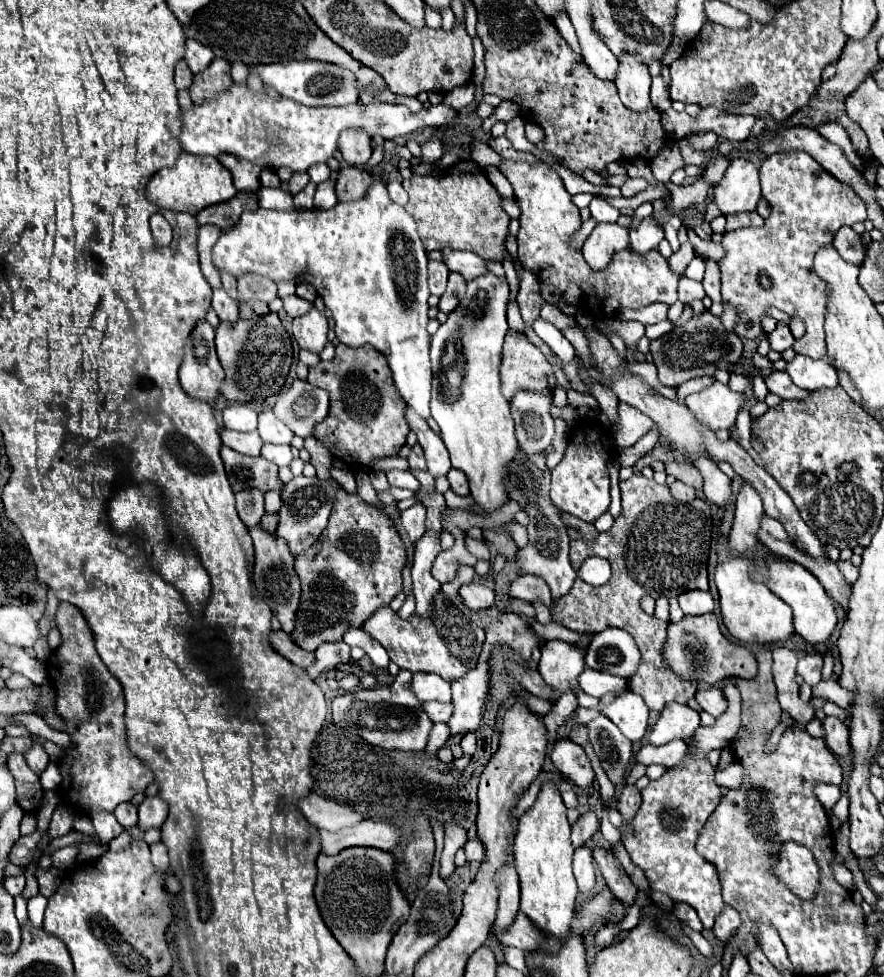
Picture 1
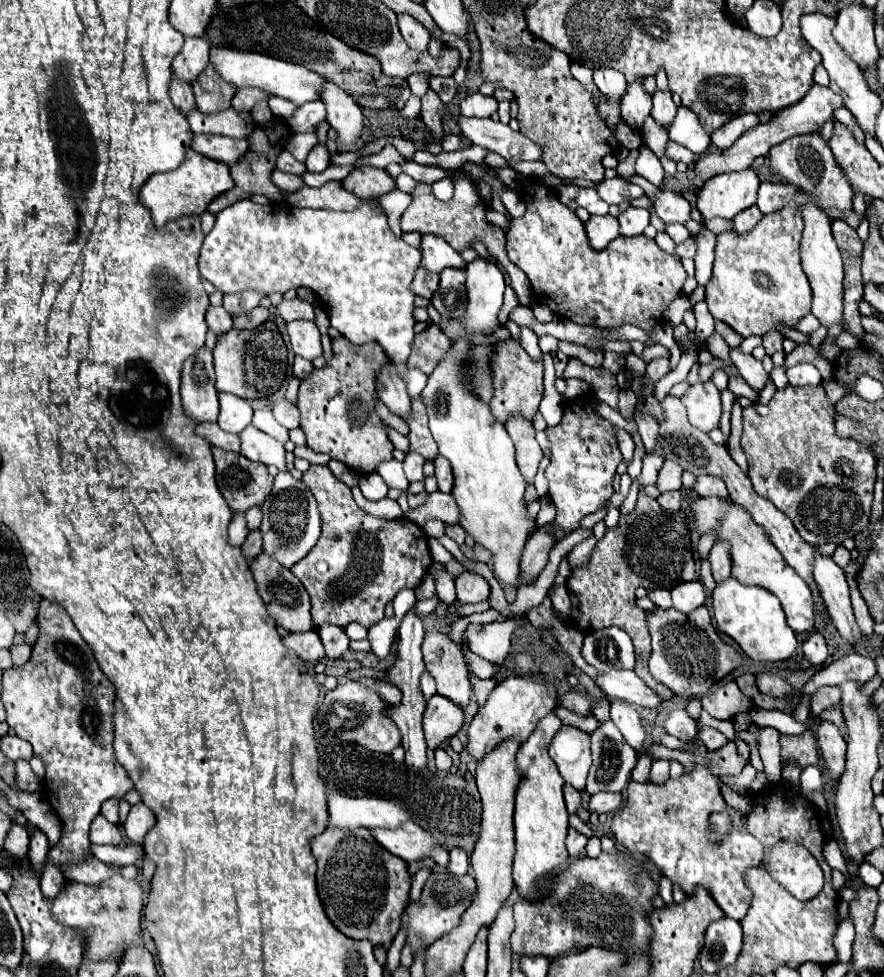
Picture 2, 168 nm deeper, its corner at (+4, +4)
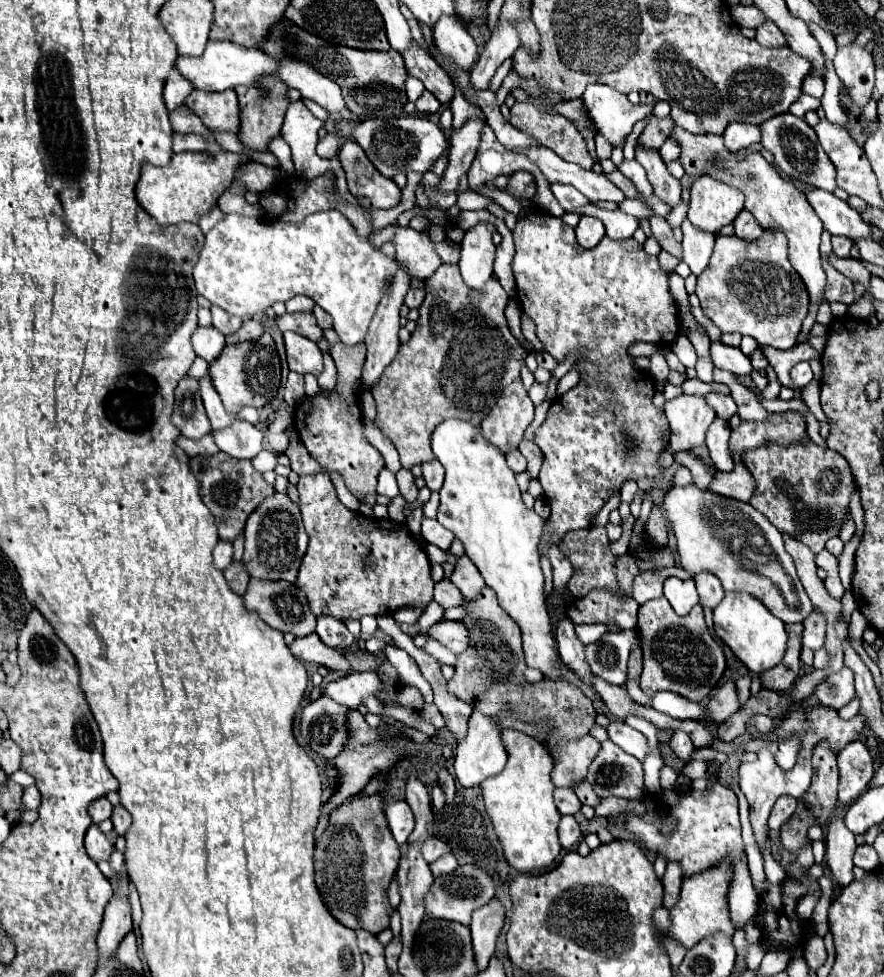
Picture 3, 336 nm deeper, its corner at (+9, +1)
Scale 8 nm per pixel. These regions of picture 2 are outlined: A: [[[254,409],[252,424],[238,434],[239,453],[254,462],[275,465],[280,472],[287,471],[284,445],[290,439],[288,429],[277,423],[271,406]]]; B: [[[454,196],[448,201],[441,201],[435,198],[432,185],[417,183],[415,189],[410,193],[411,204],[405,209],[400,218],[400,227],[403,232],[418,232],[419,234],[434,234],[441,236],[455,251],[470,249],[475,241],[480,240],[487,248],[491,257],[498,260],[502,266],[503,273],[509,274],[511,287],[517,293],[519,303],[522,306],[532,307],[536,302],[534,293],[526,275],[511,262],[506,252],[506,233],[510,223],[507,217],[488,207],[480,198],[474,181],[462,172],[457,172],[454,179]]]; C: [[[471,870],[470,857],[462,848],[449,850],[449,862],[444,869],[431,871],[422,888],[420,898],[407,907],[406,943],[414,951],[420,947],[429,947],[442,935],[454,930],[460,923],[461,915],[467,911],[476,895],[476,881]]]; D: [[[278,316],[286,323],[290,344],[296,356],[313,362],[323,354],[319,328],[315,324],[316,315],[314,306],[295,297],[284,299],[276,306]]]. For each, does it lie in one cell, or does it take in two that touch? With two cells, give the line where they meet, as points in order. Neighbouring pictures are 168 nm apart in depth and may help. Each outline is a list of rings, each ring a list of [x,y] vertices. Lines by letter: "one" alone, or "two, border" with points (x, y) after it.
A: two, border (251, 425), (256, 426), (284, 444)
B: two, border (488, 207), (485, 212), (486, 219), (503, 231)
C: two, border (443, 869), (456, 875), (469, 871)
D: two, border (314, 321), (300, 318), (286, 323)

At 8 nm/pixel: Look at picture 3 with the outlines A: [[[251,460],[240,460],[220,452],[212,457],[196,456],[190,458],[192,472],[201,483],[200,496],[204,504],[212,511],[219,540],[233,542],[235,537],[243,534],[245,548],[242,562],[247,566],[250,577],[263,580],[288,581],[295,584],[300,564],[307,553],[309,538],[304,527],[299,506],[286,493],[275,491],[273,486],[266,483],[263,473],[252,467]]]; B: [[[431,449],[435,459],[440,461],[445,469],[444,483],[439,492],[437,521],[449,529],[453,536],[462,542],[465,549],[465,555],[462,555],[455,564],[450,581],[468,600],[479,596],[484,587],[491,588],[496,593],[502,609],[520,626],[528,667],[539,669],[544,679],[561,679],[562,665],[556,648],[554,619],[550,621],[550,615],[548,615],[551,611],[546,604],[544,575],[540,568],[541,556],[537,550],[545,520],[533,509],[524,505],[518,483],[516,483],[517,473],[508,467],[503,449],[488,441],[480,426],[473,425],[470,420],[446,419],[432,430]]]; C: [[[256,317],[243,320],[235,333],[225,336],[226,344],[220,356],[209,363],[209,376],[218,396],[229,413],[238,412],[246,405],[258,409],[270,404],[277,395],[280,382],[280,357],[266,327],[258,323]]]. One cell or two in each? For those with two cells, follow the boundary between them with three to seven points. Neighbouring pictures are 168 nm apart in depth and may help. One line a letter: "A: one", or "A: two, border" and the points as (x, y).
A: two, border (275, 491), (269, 493), (247, 517), (243, 533)
B: two, border (465, 553), (477, 569), (487, 585)
C: two, border (267, 330), (252, 340), (227, 344)

